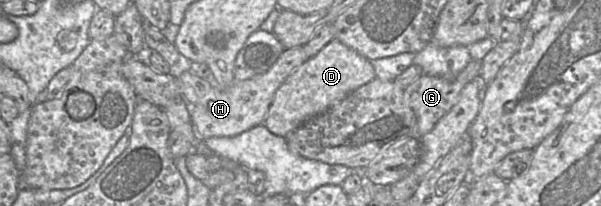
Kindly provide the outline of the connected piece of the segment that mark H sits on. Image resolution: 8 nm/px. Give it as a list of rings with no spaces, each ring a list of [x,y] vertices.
[[[303,46],[284,49],[275,63],[264,73],[243,81],[234,81],[225,89],[211,83],[187,68],[174,70],[179,80],[181,96],[190,105],[190,115],[194,129],[202,140],[211,137],[233,137],[251,128],[264,124],[275,92],[287,77],[304,61]]]

